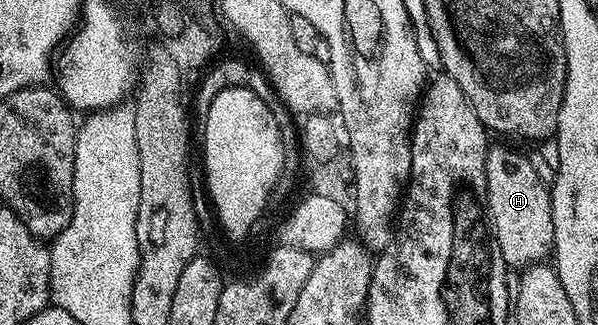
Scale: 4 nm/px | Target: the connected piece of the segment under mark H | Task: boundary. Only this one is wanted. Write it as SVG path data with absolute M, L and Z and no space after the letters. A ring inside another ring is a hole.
M492 144L485 163L487 180L487 215L501 247L508 270L522 271L530 265L542 265L555 252L551 190L537 175L530 156L510 153L503 145Z

